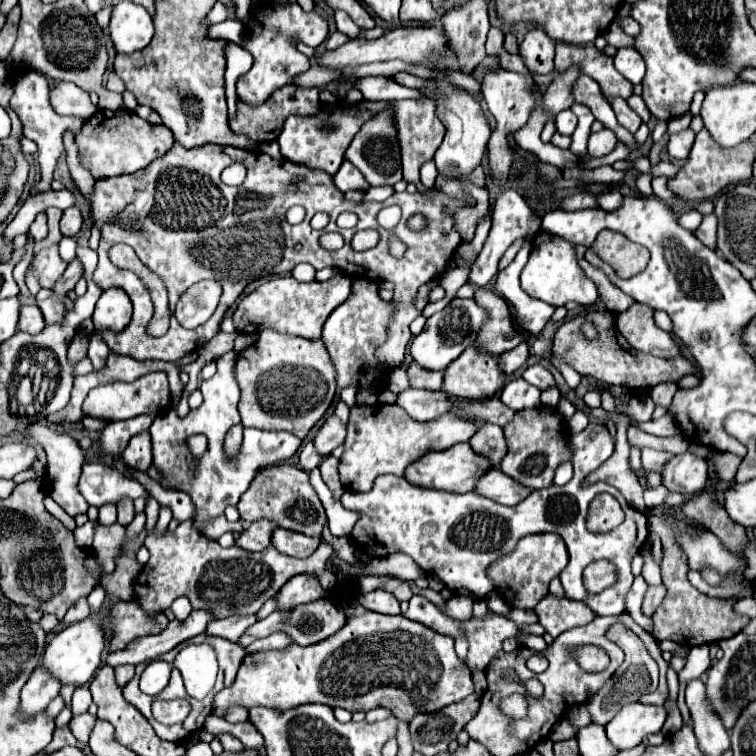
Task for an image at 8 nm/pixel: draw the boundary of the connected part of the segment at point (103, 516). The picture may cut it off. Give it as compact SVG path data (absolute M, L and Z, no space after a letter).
M114 503L102 505L102 507L100 507L100 517L98 517L98 521L100 521L102 525L114 523L114 521L116 521L116 505L114 505Z

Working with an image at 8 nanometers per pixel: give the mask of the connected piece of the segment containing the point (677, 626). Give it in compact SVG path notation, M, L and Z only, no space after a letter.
M649 518L648 528L650 531L656 531L661 539L662 551L664 551L662 581L668 589L664 603L652 615L652 637L658 641L670 639L680 645L694 647L694 645L702 645L702 643L714 643L720 639L728 639L728 637L734 637L736 633L740 633L748 625L750 617L746 617L746 615L742 617L742 615L734 613L732 601L720 601L720 599L706 597L696 587L690 585L690 581L686 579L686 573L688 573L686 555L682 555L682 549L676 545L674 535L670 535L670 529L664 525L664 519Z

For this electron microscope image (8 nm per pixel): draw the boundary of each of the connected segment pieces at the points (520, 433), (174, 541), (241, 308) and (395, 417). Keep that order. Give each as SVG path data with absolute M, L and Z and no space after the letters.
M548 407L526 409L520 411L512 423L504 427L504 435L508 441L508 453L500 463L500 469L528 489L542 489L552 485L554 471L560 463L570 461L570 445L568 437L562 431L562 417L558 411Z
M148 497L144 511L148 537L144 545L150 551L150 561L142 567L140 575L134 581L134 601L146 613L162 613L172 605L174 599L184 595L190 599L194 609L210 611L216 617L248 613L254 615L294 575L314 575L324 589L332 589L336 585L336 575L326 571L326 561L334 553L334 547L328 541L322 541L308 559L290 559L288 555L278 555L274 547L268 547L262 553L242 551L240 547L224 549L216 541L194 531L192 521L180 523L172 533L168 531L164 535L154 535L152 529L158 521L158 509L158 501L154 497Z
M336 273L328 281L310 281L298 283L294 277L276 277L262 283L258 289L242 297L232 319L238 333L260 333L260 329L274 329L278 333L304 337L310 341L318 341L322 333L322 325L328 315L348 299L350 295L350 277L344 273Z
M354 405L348 419L348 435L344 443L344 453L340 457L340 481L342 485L352 485L352 491L370 491L376 475L392 473L404 475L404 469L420 459L428 451L442 451L456 443L468 441L478 431L474 421L458 417L454 413L444 413L434 421L414 421L398 405Z

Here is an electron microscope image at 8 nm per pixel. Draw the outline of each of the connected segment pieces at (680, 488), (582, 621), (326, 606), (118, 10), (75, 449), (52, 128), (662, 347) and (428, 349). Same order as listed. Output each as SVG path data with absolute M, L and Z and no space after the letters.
M692 451L672 457L660 471L662 485L668 491L682 495L700 493L708 481L708 465L704 457L698 457Z
M546 595L534 607L534 611L538 613L540 623L552 637L558 637L562 631L588 625L596 617L596 613L584 601L556 599L552 595Z
M318 599L314 603L308 603L308 605L302 605L302 607L296 607L294 611L290 613L270 613L266 619L254 623L252 627L246 629L246 633L238 639L238 645L242 647L248 647L252 641L256 639L262 639L262 637L268 637L270 633L276 633L276 631L284 631L292 637L294 643L298 645L314 645L314 643L320 643L328 637L332 637L334 633L338 633L342 627L346 625L346 615L342 611L342 607L338 607L338 603L334 601L328 601L328 599Z
M122 1L112 9L108 33L116 53L128 55L140 51L154 35L152 17L144 7L138 7L132 1Z
M34 421L28 427L28 435L38 441L38 445L42 445L42 449L48 455L48 471L46 471L46 485L48 485L48 495L68 513L68 515L80 515L88 511L88 503L86 499L80 495L78 487L78 475L84 463L84 451L78 447L78 443L68 435L68 433L60 433L50 429L44 421Z
M12 65L12 77L14 77L12 79L14 95L10 99L10 107L16 111L16 115L22 121L22 133L24 133L24 137L32 139L38 145L38 165L40 165L40 171L42 171L42 179L52 179L56 161L58 161L60 153L64 151L62 133L66 129L70 129L72 133L76 133L78 127L82 127L84 119L78 119L78 117L62 117L62 115L58 115L52 109L52 105L50 105L50 83L48 83L48 79L42 73L34 71L30 67Z
M634 303L630 309L616 315L616 327L624 339L642 353L650 353L662 359L680 357L680 347L666 331L656 327L652 313L654 311L650 307Z
M454 299L448 307L444 307L440 313L432 315L422 333L416 335L410 343L410 355L412 359L428 371L444 371L468 345L474 343L478 335L478 327L486 319L486 313L482 307L476 305L474 299Z

